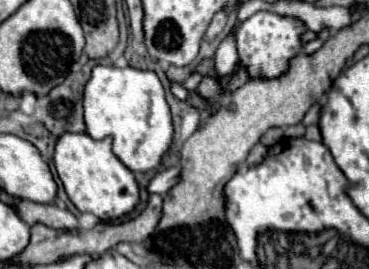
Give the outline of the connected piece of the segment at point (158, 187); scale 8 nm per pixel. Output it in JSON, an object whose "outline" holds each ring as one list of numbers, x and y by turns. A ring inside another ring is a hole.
{"outline":[[172,166,172,168,166,168,166,170,160,170,152,180,150,184,146,186,148,194,160,194,164,196,180,178,180,168,178,166]]}

